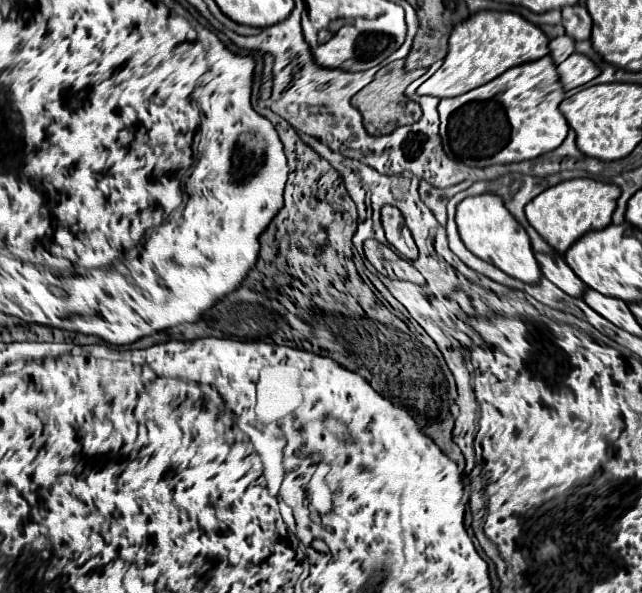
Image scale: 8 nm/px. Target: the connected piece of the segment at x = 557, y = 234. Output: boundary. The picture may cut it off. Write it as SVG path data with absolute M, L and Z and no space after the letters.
M591 178L565 180L565 182L559 182L557 186L547 188L537 198L533 198L525 206L525 214L529 224L545 238L545 242L553 246L559 254L565 254L565 250L583 234L591 230L603 230L611 224L611 216L613 216L613 210L617 208L619 194L621 194L621 188L615 184L605 184Z

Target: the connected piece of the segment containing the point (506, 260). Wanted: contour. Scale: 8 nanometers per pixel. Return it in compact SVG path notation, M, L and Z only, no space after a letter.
M479 194L465 198L457 206L457 228L461 234L463 244L481 260L489 260L493 266L503 270L505 274L527 282L537 284L541 280L541 270L535 260L535 254L531 250L529 236L525 228L515 220L515 216L505 208L503 200L495 194Z

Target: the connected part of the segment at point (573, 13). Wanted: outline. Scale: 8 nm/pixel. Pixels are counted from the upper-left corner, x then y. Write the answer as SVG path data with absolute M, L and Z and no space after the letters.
M567 6L561 10L563 14L563 28L565 28L565 34L571 36L573 40L589 40L591 36L591 16L587 14L587 10L583 6Z

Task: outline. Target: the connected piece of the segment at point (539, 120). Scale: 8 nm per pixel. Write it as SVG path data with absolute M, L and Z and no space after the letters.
M551 56L509 68L481 88L439 102L443 148L449 158L473 168L533 160L561 146L569 132L569 124L559 112L563 98L565 92Z

